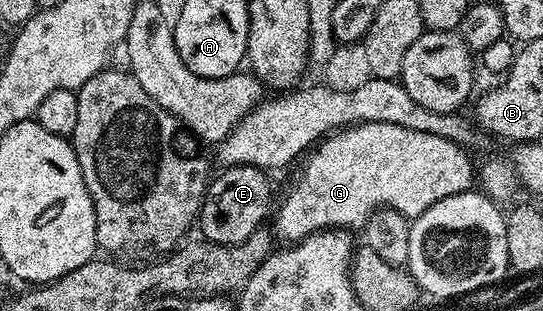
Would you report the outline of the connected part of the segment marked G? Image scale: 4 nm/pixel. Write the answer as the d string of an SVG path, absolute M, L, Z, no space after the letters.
M362 122L352 126L346 126L340 130L334 130L324 137L300 161L301 169L297 172L297 177L293 180L293 185L285 192L285 197L281 200L281 205L276 205L275 216L277 212L277 224L275 223L275 232L278 237L281 236L282 241L296 242L307 238L313 232L323 232L326 230L357 230L364 229L365 224L373 217L373 213L378 210L390 208L399 214L416 218L419 214L423 214L423 210L427 210L431 206L435 206L435 202L439 202L443 198L447 198L451 194L459 194L460 192L468 192L475 184L475 164L473 168L473 160L468 156L466 149L460 144L451 142L447 138L439 138L439 134L427 134L423 130L407 130L407 126L395 126L391 122Z

